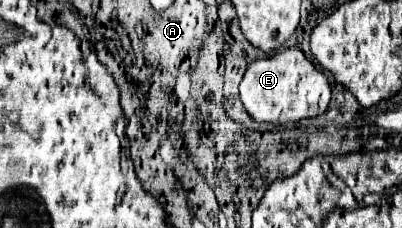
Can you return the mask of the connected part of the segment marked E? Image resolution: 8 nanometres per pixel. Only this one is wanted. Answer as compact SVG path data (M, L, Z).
M280 48L266 58L254 60L242 76L240 100L256 122L286 124L302 118L314 118L326 112L332 90L322 74L300 48Z

